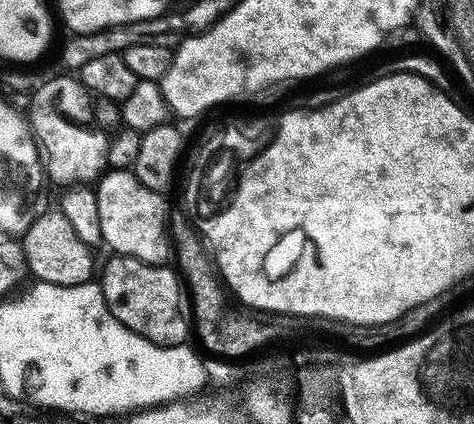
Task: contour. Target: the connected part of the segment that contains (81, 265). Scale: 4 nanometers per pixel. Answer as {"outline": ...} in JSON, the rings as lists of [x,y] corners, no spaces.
{"outline":[[[61,209],[46,211],[39,219],[38,216],[31,218],[20,242],[25,255],[25,266],[30,273],[34,273],[33,278],[37,282],[71,287],[91,282],[95,278],[95,252],[88,245],[84,245],[84,241],[80,241],[76,229],[72,229],[71,222]]]}

